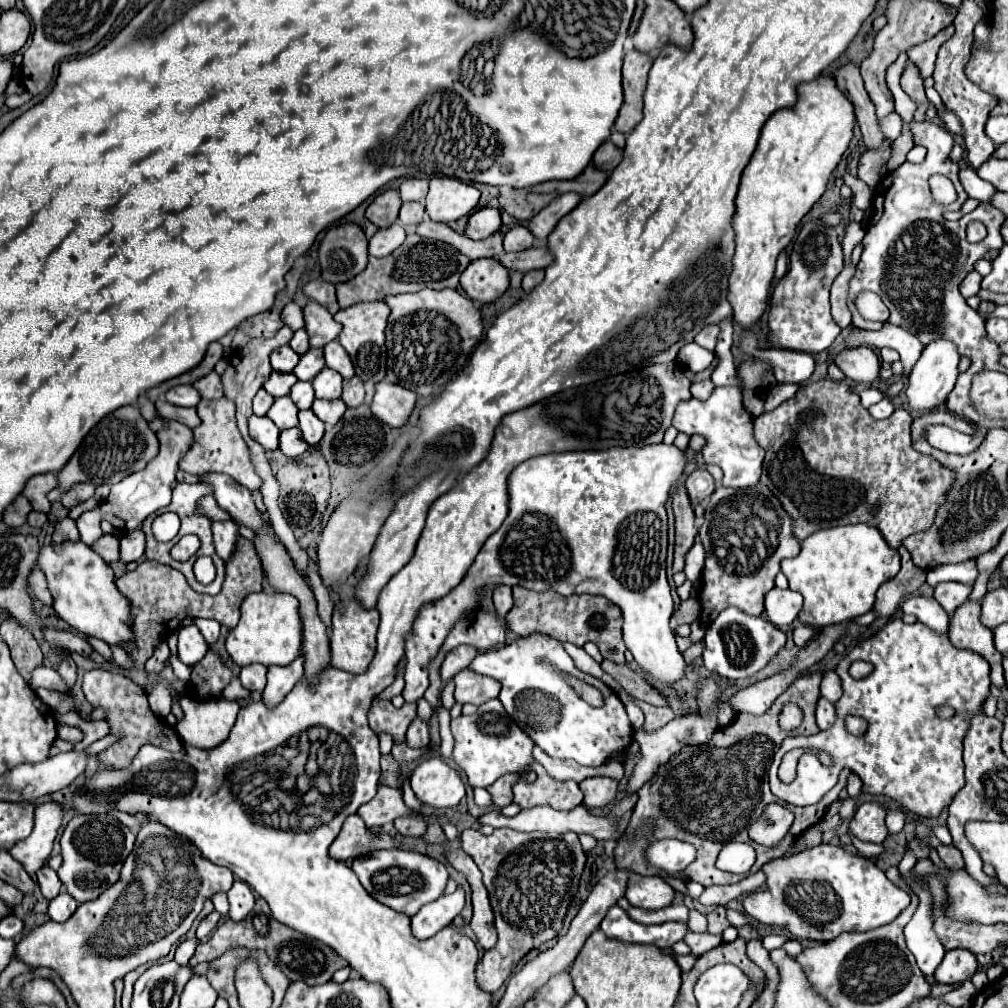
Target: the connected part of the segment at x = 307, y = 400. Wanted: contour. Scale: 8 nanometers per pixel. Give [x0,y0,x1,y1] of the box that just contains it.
[290,382,314,410]

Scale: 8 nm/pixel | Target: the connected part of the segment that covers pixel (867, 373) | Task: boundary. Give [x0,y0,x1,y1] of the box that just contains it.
[834,346,880,384]

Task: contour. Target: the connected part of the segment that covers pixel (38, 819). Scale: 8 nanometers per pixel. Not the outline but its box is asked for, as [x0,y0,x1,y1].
[10,802,64,874]

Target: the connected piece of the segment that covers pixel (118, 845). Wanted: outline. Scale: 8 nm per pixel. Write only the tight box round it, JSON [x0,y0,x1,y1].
[58,814,136,902]

